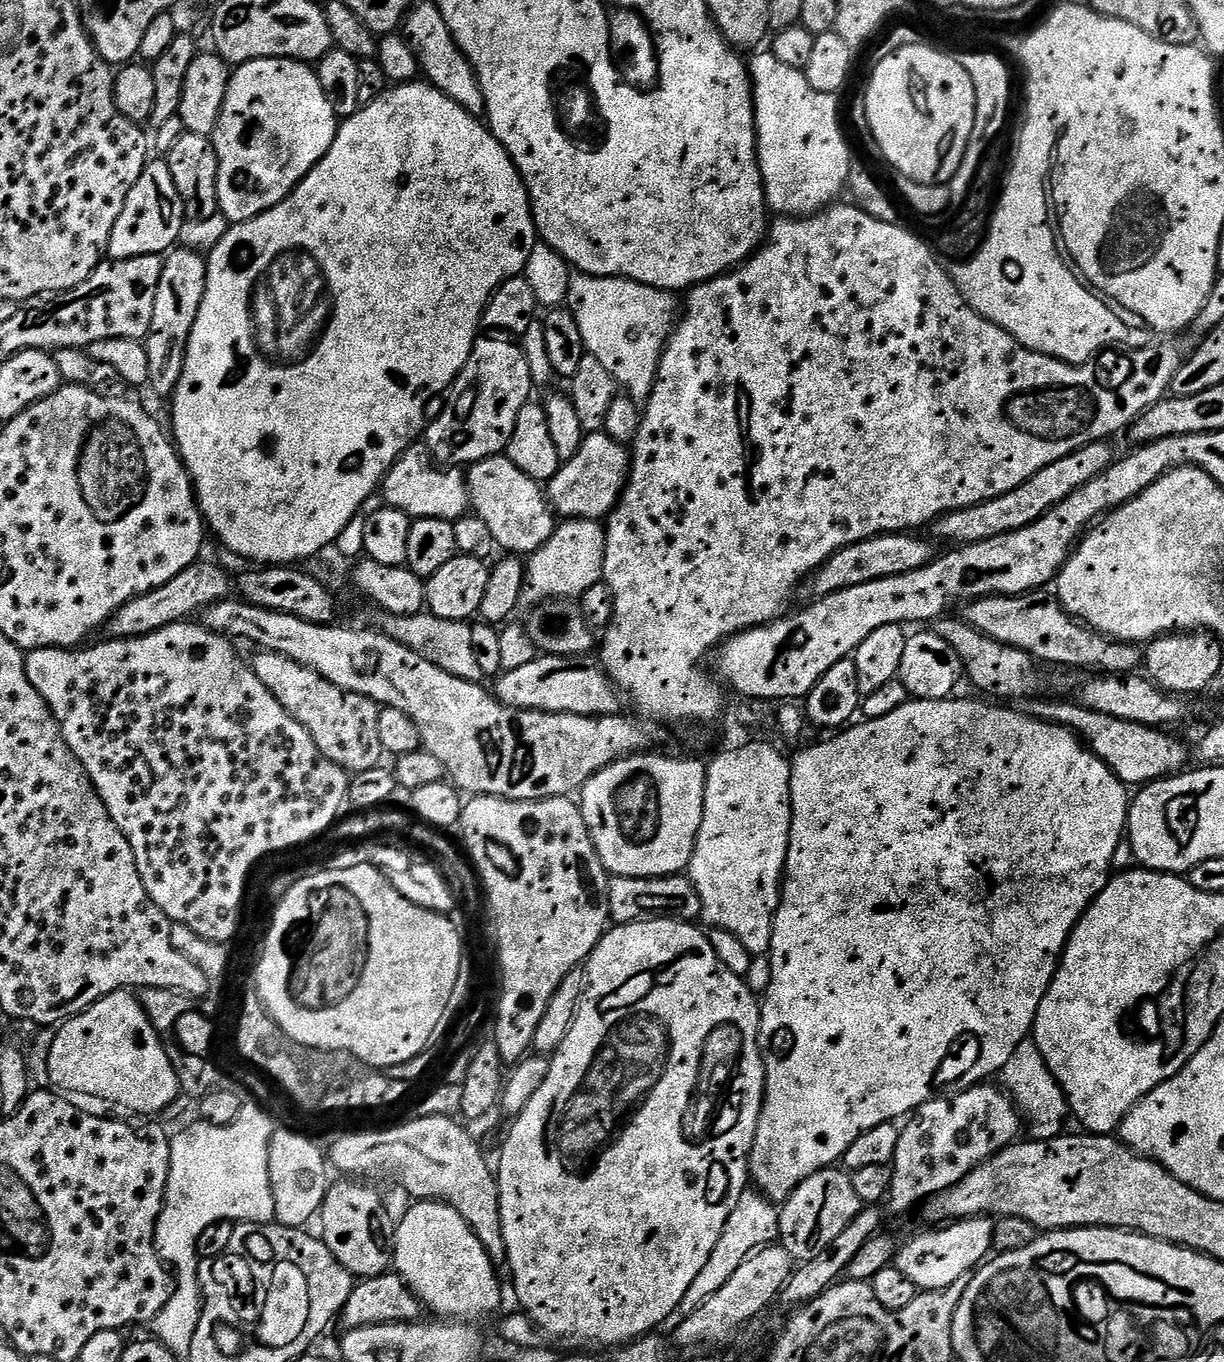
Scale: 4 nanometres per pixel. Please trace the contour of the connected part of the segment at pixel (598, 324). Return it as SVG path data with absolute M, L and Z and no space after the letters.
M573 275L566 301L582 330L584 351L598 358L629 400L647 401L656 381L666 342L678 319L678 300L661 288L625 280L623 276Z

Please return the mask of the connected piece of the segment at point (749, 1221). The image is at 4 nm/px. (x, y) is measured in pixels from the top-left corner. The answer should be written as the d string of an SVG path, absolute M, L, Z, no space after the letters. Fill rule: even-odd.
M745 1190L742 1198L738 1198L738 1206L734 1206L722 1230L718 1246L714 1246L710 1258L706 1258L706 1266L702 1266L702 1274L698 1274L698 1278L694 1278L694 1286L686 1290L686 1298L682 1298L679 1311L684 1314L693 1312L699 1304L706 1302L706 1298L710 1298L710 1294L718 1294L718 1290L722 1290L722 1286L730 1282L734 1270L738 1270L738 1266L742 1266L742 1262L746 1262L748 1256L762 1248L775 1245L779 1238L780 1208L763 1192Z

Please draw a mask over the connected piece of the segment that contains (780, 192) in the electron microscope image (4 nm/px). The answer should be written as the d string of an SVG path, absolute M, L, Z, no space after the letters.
M760 50L755 53L756 56L748 64L748 72L752 75L752 97L756 107L756 157L760 163L760 173L764 179L764 194L766 203L773 213L783 213L788 218L799 218L802 216L812 216L828 207L830 204L837 203L841 199L840 191L845 191L850 174L850 166L854 162L854 156L848 149L848 140L844 137L844 132L840 129L840 99L837 94L822 94L822 90L814 90L810 82L806 82L803 71L794 66L785 66L783 62L778 62L770 50Z

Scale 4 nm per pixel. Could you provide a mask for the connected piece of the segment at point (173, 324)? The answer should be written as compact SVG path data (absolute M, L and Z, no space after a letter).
M177 246L163 257L164 269L162 278L158 278L158 294L154 294L154 318L150 318L150 330L146 337L144 349L150 358L150 378L148 384L158 395L171 397L178 386L178 378L182 378L182 370L188 353L190 334L194 330L194 322L198 318L198 306L202 306L202 294L206 294L207 259L197 249Z

